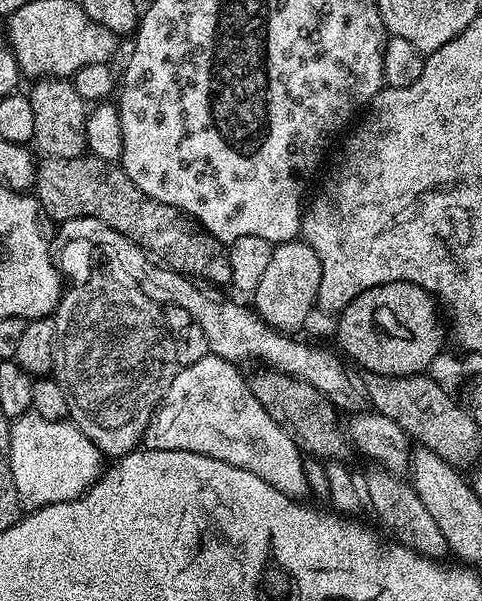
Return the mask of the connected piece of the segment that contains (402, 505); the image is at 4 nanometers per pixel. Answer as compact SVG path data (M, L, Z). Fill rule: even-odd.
M375 467L366 474L367 486L372 503L372 512L376 514L396 544L409 547L415 553L431 560L440 560L447 553L447 544L441 529L433 520L433 515L425 508L425 503L415 493L410 484L400 476L390 473L384 467Z

